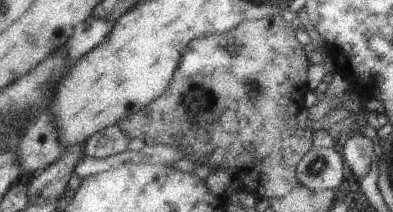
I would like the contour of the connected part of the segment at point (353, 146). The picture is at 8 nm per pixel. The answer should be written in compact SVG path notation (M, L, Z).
M360 133L350 136L339 151L350 170L360 179L370 172L370 162L376 158L374 142Z

